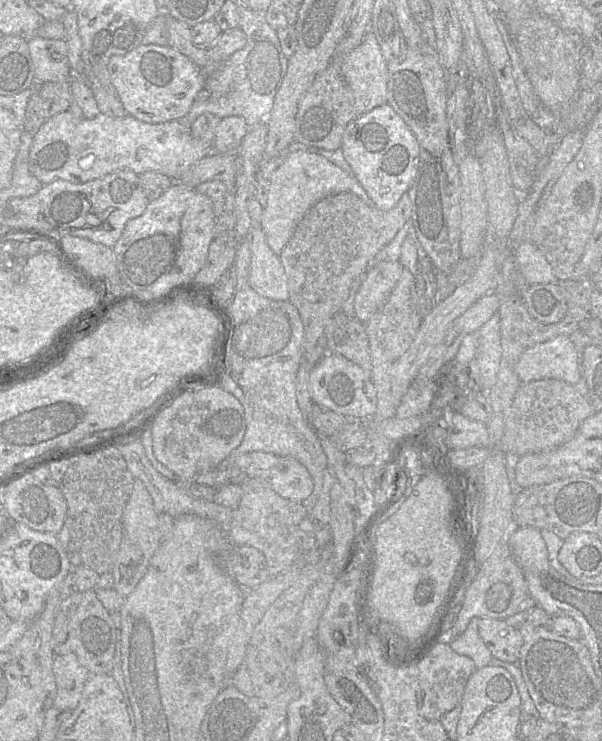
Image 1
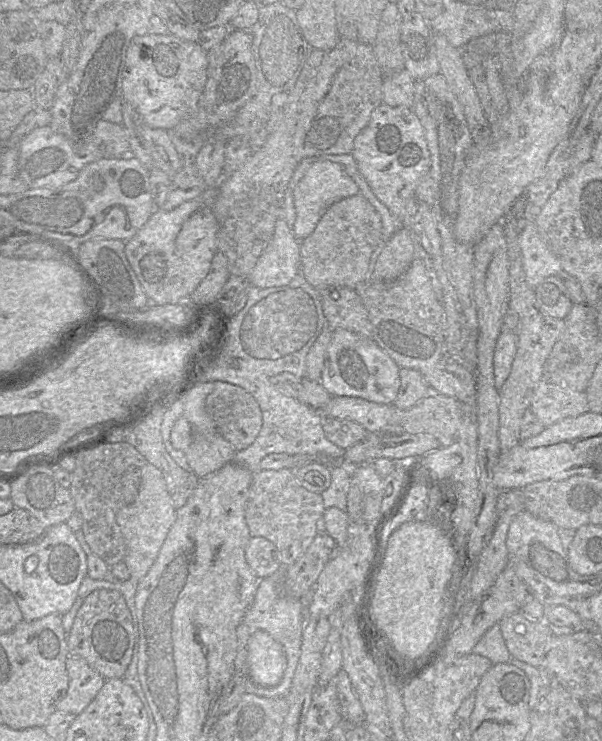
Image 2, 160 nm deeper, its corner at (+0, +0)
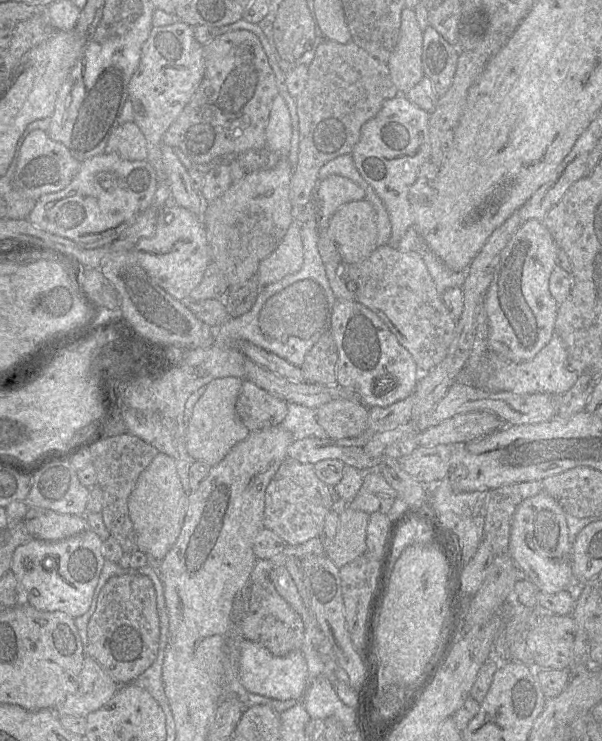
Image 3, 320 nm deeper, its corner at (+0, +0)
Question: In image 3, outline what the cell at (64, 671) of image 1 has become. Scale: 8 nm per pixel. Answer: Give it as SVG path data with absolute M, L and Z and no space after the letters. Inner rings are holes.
M85 655L77 691L54 710L58 716L86 717L107 704L119 686L95 659Z

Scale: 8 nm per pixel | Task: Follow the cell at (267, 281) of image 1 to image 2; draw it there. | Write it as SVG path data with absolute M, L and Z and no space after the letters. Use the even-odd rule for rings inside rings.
M277 219L270 242L248 276L250 285L266 289L289 284L300 271L299 249L292 227Z

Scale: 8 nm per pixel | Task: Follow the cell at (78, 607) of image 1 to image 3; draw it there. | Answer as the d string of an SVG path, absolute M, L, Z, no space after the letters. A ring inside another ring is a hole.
M141 574L110 577L88 621L87 638L85 655L95 659L119 685L133 683L154 663L159 652L160 619L151 579Z

